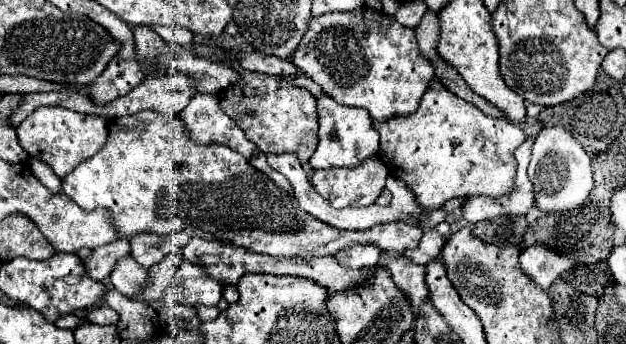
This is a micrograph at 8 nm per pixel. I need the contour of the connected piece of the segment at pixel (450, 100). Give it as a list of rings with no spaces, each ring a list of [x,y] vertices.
[[[444,87],[428,89],[416,113],[410,113],[406,117],[396,115],[388,121],[372,121],[372,127],[380,135],[378,157],[390,169],[390,175],[402,179],[416,193],[418,203],[428,211],[442,209],[442,205],[454,197],[500,197],[502,193],[506,193],[516,173],[514,151],[524,141],[524,133],[518,125],[510,123],[508,119],[494,119],[478,111],[478,107],[468,105],[460,97],[454,97],[454,93],[450,93]]]

